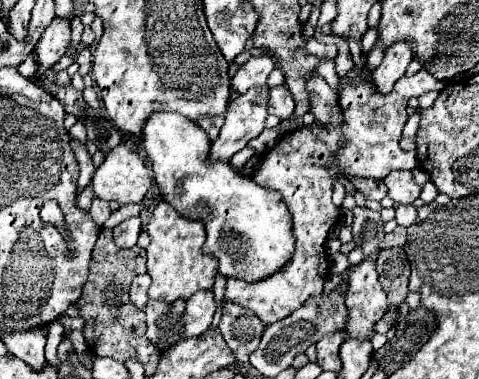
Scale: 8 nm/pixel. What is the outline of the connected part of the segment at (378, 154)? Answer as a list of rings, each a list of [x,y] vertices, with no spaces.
[[[367,64],[361,68],[351,68],[343,78],[339,78],[339,110],[341,110],[341,122],[339,124],[317,124],[317,126],[303,126],[293,132],[287,132],[269,152],[265,152],[259,168],[251,176],[259,186],[275,190],[283,196],[283,202],[289,208],[289,214],[293,218],[293,236],[295,236],[295,250],[291,260],[279,268],[275,274],[259,280],[245,284],[245,280],[239,278],[227,278],[225,294],[223,300],[231,300],[233,304],[243,304],[249,306],[263,322],[277,322],[289,316],[293,310],[297,310],[309,296],[321,294],[323,282],[329,274],[329,264],[327,264],[327,254],[325,254],[325,238],[329,230],[339,222],[339,208],[331,202],[333,194],[333,182],[335,180],[351,180],[351,178],[373,178],[373,180],[383,180],[389,172],[393,170],[413,170],[417,166],[417,154],[415,152],[405,152],[399,146],[401,130],[407,122],[407,102],[411,98],[417,98],[425,92],[431,90],[441,90],[445,82],[435,80],[425,68],[421,68],[413,76],[403,76],[401,80],[395,82],[395,88],[389,94],[381,94],[375,88],[375,82],[371,78],[371,72]]]

